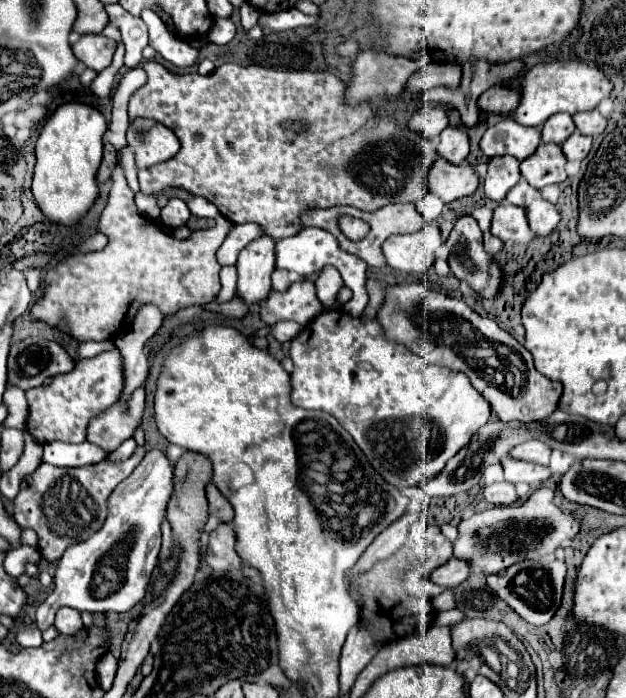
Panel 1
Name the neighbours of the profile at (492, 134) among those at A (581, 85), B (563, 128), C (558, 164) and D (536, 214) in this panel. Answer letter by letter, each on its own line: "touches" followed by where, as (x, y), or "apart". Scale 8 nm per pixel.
A: touches (522, 124)
B: touches (540, 134)
C: touches (532, 153)
D: apart

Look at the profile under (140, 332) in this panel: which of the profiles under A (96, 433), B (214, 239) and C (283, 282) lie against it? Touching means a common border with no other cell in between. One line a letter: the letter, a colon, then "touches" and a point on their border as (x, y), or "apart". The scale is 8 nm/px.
A: touches (130, 393)
B: touches (139, 311)
C: apart

